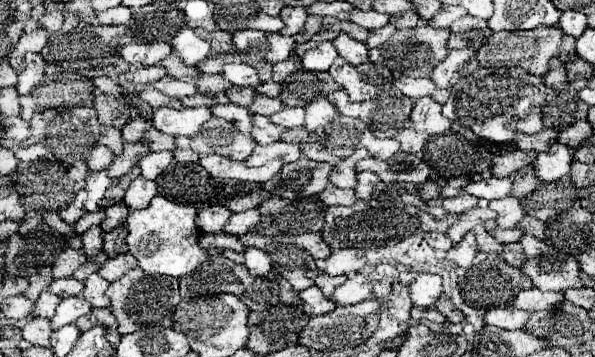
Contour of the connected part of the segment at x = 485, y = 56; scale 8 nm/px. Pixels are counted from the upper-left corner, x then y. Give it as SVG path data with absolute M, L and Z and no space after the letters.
M538 28L538 30L516 30L516 32L494 32L486 44L478 50L480 68L510 68L520 66L530 74L544 76L548 72L548 62L558 54L562 42L562 30L558 28Z

